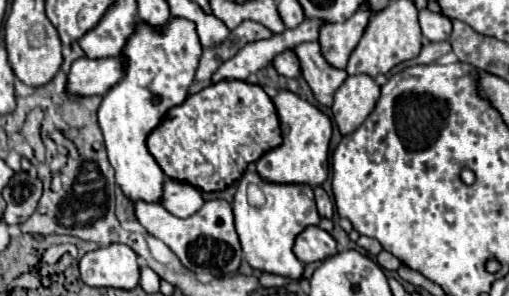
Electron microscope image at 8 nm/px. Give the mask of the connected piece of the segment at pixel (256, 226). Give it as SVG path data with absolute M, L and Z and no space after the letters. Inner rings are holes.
M251 172L251 174L245 174L237 182L233 212L235 212L235 228L237 228L237 234L239 234L239 240L243 246L243 254L245 254L245 260L249 262L249 266L255 270L261 270L261 272L279 274L279 276L285 276L291 280L301 280L305 264L299 262L299 258L295 258L293 242L307 226L319 224L319 220L321 220L315 210L313 190L305 184L271 184L271 182L261 180L257 172ZM249 182L257 184L267 198L267 204L259 210L255 210L247 204L245 188Z

